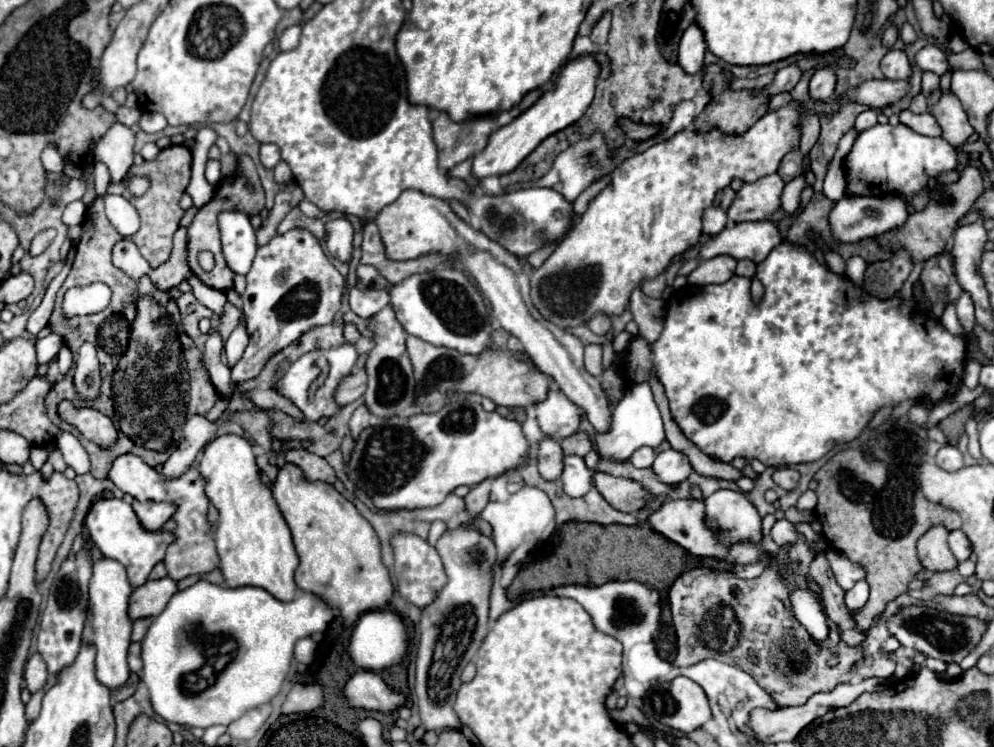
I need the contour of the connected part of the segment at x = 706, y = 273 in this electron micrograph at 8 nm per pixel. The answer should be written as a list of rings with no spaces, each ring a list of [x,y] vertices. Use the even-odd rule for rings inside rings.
[[[716,256],[700,262],[700,266],[688,276],[690,284],[706,286],[706,284],[724,284],[734,276],[736,260],[732,256]]]

